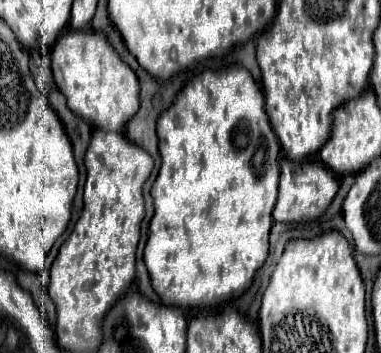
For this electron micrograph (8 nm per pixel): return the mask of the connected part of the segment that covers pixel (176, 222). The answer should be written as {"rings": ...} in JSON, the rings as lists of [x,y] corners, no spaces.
{"rings":[[[231,65],[217,70],[217,72],[204,71],[195,75],[195,77],[191,77],[185,83],[185,87],[177,93],[175,103],[159,115],[157,137],[159,137],[161,169],[159,169],[159,175],[157,175],[153,187],[151,187],[155,215],[149,223],[149,241],[147,241],[147,247],[145,247],[145,265],[149,269],[153,289],[157,291],[161,301],[167,303],[167,305],[175,305],[175,307],[217,307],[219,303],[225,303],[231,297],[247,291],[247,287],[253,281],[253,275],[263,265],[263,261],[267,257],[267,251],[269,251],[269,229],[273,225],[271,211],[273,211],[273,205],[275,205],[275,195],[277,195],[277,185],[279,185],[279,143],[277,143],[277,137],[275,137],[275,133],[269,125],[267,113],[265,113],[263,93],[255,85],[249,71],[241,65]]]}

